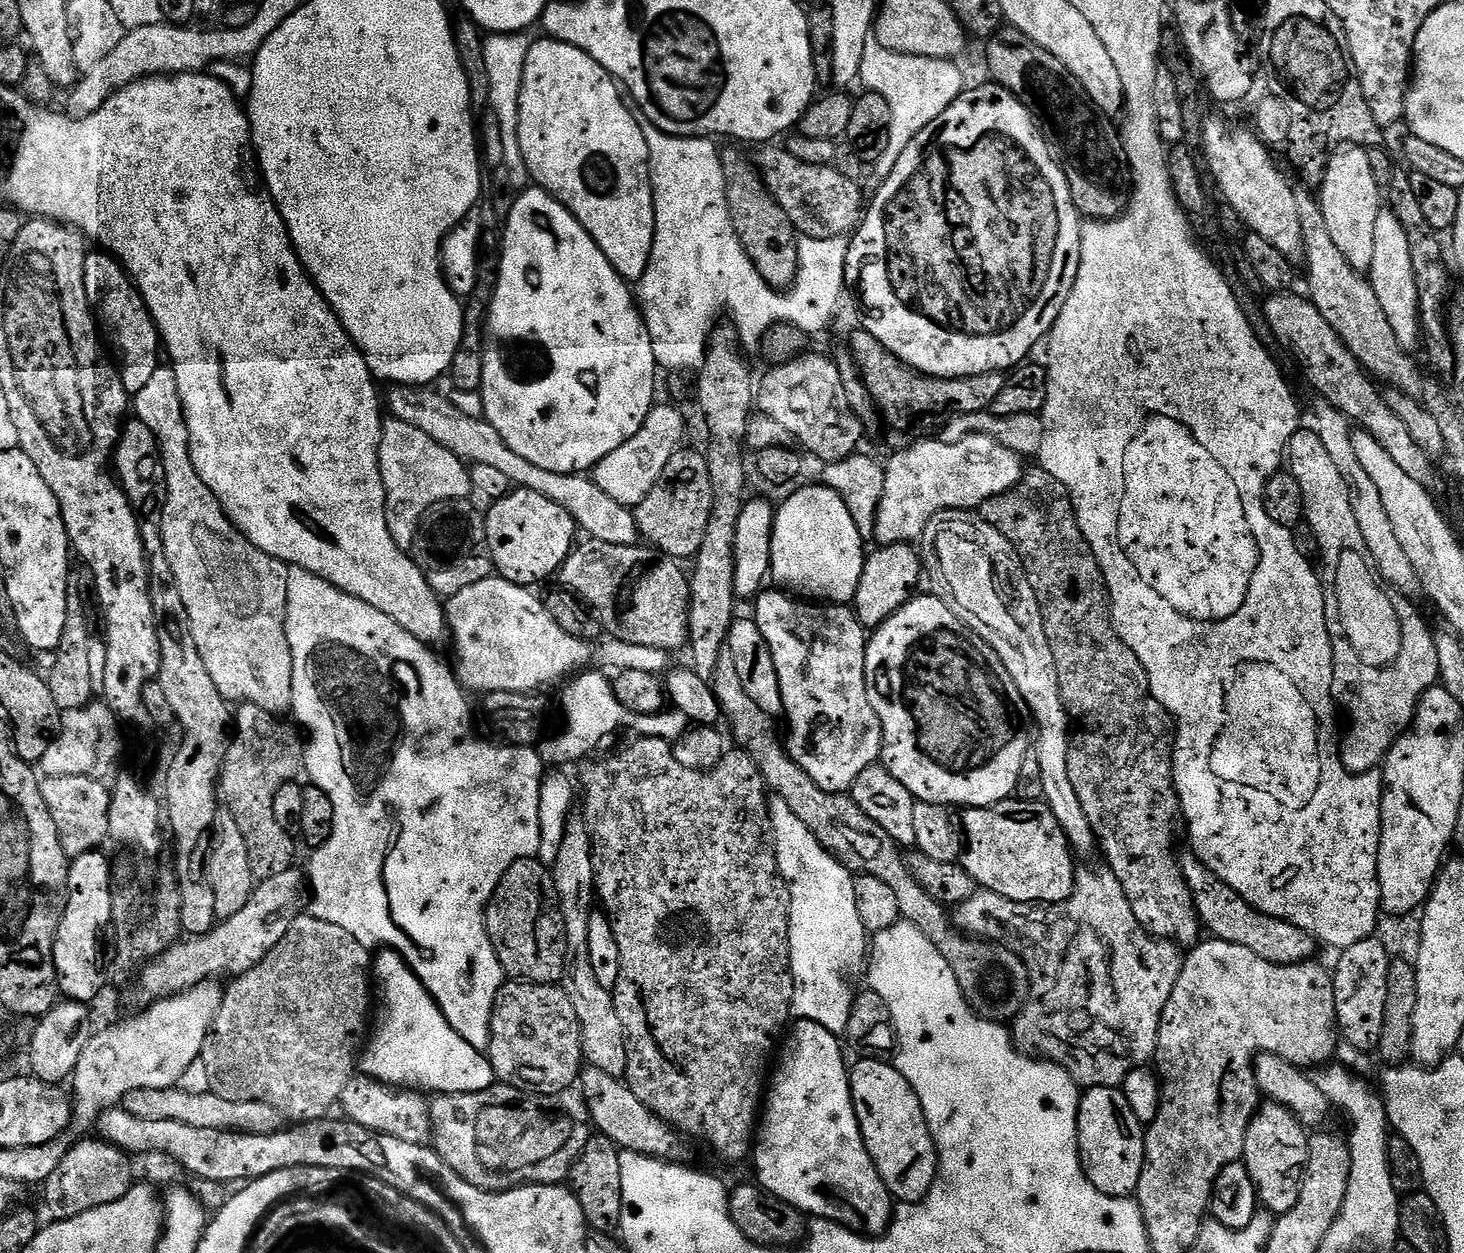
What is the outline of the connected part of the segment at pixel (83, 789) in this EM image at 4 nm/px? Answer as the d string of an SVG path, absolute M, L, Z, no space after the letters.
M49 776L40 785L42 796L58 826L58 834L62 842L62 850L69 858L75 858L103 849L112 835L110 824L110 808L112 793L109 785L94 778L58 778Z

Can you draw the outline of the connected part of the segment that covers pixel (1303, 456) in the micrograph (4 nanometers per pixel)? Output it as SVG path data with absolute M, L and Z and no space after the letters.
M1301 427L1290 438L1286 453L1286 464L1292 477L1302 486L1304 499L1304 520L1312 527L1318 543L1324 547L1324 564L1328 569L1323 569L1322 583L1324 598L1329 609L1335 610L1340 605L1338 599L1338 558L1342 558L1342 550L1364 548L1362 530L1358 530L1358 518L1354 518L1354 509L1350 507L1350 490L1346 490L1346 482L1330 459L1326 446L1322 446L1322 438L1312 431L1311 427Z

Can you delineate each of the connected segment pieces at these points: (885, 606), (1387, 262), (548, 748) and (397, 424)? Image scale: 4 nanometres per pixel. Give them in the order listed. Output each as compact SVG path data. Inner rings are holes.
M886 544L877 547L877 552L869 551L864 561L862 578L858 582L858 594L854 601L856 617L860 619L860 625L865 630L875 630L887 622L895 612L899 611L904 604L917 595L916 587L920 584L920 575L925 575L926 564L919 551L915 552L912 544Z
M1382 210L1378 214L1378 222L1374 222L1374 262L1366 275L1374 286L1374 294L1378 294L1378 302L1382 305L1386 318L1390 318L1394 338L1398 338L1407 352L1415 353L1415 348L1419 349L1422 344L1418 287L1409 239L1391 210Z
M586 670L579 673L564 692L564 720L556 734L541 741L538 751L543 760L558 768L564 768L578 760L583 761L588 752L596 749L628 718L628 713L617 698L611 679L600 672Z
M388 418L384 421L380 469L386 486L390 534L399 548L405 550L411 549L420 521L433 506L447 500L468 500L474 492L469 465L446 450L446 446L438 446L430 434L422 434L422 430L401 420Z

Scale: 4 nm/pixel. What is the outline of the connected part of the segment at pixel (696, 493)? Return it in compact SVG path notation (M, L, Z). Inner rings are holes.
M681 450L670 458L660 481L642 501L636 505L636 521L641 537L657 552L668 558L684 559L695 557L706 538L706 530L712 513L712 479L708 469L708 457L703 451Z

